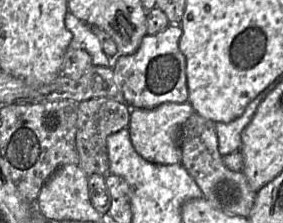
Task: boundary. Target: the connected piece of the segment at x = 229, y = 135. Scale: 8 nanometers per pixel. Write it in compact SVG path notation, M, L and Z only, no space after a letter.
M267 91L259 94L246 107L244 113L230 123L215 123L215 131L218 138L218 150L223 156L225 166L232 170L241 172L244 159L241 153L241 134L244 128L252 120L259 104L264 99Z

